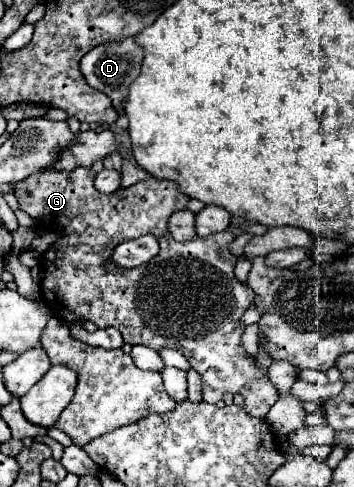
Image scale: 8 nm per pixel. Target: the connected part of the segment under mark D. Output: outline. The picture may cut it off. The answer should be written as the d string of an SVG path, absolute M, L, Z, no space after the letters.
M125 38L119 42L107 42L107 44L101 44L99 48L93 48L91 52L83 56L81 72L91 88L101 90L107 96L111 96L113 104L119 104L117 112L123 112L123 96L127 94L127 84L131 84L131 80L135 80L135 76L139 74L141 58L143 58L143 50L135 44L133 38Z

